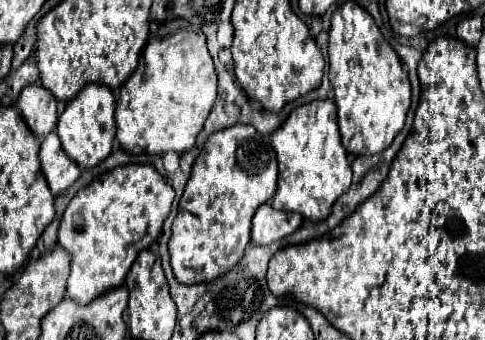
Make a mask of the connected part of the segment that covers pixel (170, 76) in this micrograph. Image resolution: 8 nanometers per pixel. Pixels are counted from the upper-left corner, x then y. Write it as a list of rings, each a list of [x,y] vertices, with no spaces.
[[[174,19],[164,23],[156,33],[152,33],[142,53],[140,65],[120,89],[120,99],[116,103],[116,127],[118,127],[116,139],[120,141],[122,149],[134,155],[140,155],[140,153],[162,155],[168,151],[174,151],[180,155],[184,151],[190,151],[216,99],[216,81],[218,79],[214,73],[212,57],[206,49],[204,33],[200,33],[200,29],[196,29],[188,21]]]

